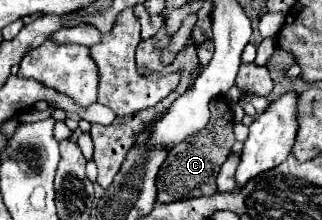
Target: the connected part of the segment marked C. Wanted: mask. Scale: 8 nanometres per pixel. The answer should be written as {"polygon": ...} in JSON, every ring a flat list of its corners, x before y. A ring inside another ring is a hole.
{"polygon":[[216,97,210,103,212,119,208,123,208,129,202,131,202,135,192,135,188,143,180,143,180,147,172,147,168,153,166,161,162,163,158,177,156,177,156,187,158,187,158,203,174,203,178,199,192,199,192,197,202,197,202,195,212,195,218,191,216,187,216,177,222,167,222,163,228,159,232,145,236,140,245,142,249,128,243,123,232,123,232,113,230,105,222,101,224,97],[234,125,234,133,232,133],[234,135,235,138,234,139]]}

